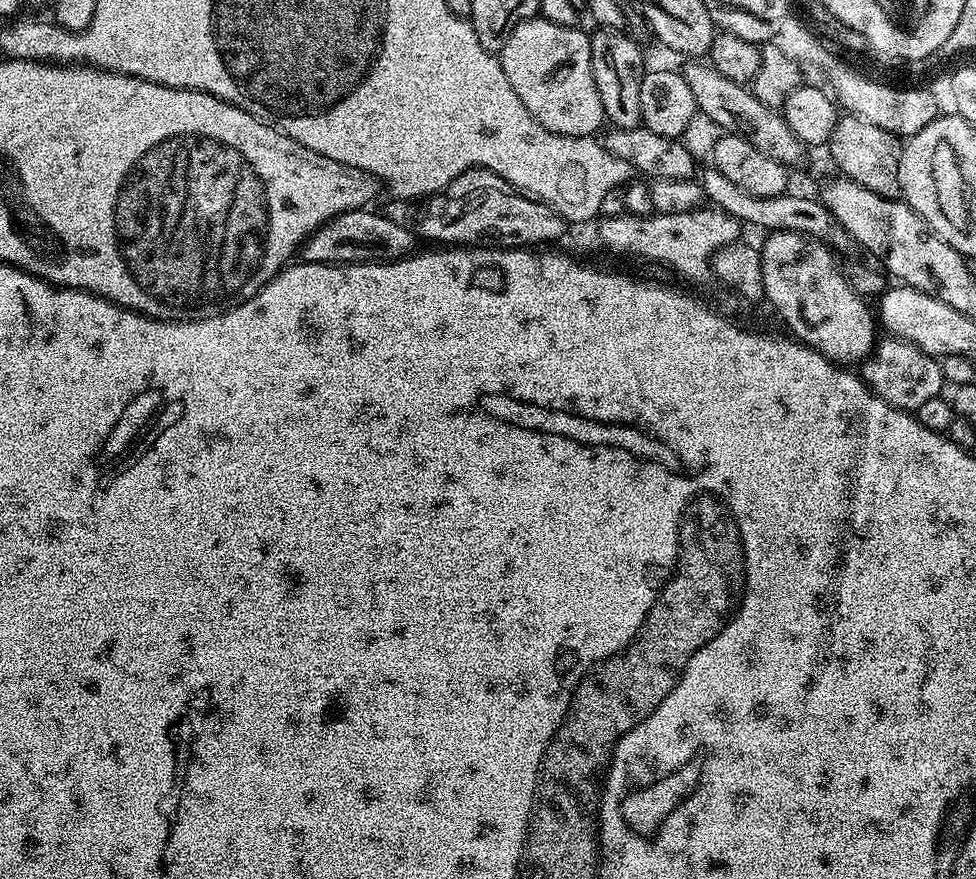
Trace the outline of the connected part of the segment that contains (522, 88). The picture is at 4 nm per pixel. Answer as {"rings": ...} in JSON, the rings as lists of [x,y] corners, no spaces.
{"rings":[[[539,18],[524,20],[518,26],[514,26],[511,32],[504,37],[504,44],[500,47],[498,59],[502,70],[506,74],[506,78],[510,78],[510,86],[514,86],[514,94],[518,94],[518,98],[522,98],[522,106],[526,106],[526,110],[530,110],[532,117],[542,126],[546,126],[546,130],[550,130],[554,134],[562,134],[563,136],[595,137],[597,135],[596,131],[602,126],[605,127],[606,121],[604,111],[602,110],[602,98],[598,98],[598,86],[594,82],[594,74],[592,73],[590,36],[587,31],[584,33],[582,29],[583,27],[580,26],[574,28],[570,26],[558,26],[555,22],[546,22]]]}

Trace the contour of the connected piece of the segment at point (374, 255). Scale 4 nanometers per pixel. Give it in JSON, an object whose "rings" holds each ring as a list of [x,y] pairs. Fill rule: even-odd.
{"rings":[[[368,208],[350,210],[346,214],[338,214],[333,220],[328,220],[314,234],[300,245],[298,256],[305,264],[370,264],[373,262],[387,262],[390,260],[403,260],[417,251],[418,241],[410,230],[390,222],[390,218],[384,216],[383,211],[372,212]]]}

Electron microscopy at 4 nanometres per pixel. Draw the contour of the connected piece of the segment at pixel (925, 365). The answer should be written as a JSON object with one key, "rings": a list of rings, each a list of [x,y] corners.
{"rings":[[[884,338],[872,349],[871,356],[859,365],[858,375],[872,395],[882,398],[890,406],[903,412],[915,413],[918,406],[941,395],[946,388],[944,365],[935,356],[927,356],[921,348],[905,340]]]}

